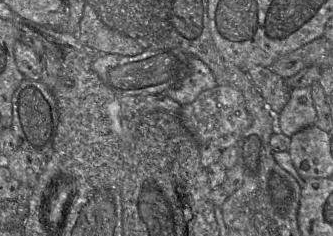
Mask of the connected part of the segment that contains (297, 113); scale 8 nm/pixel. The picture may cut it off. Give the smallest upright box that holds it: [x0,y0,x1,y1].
[275,88,317,137]

